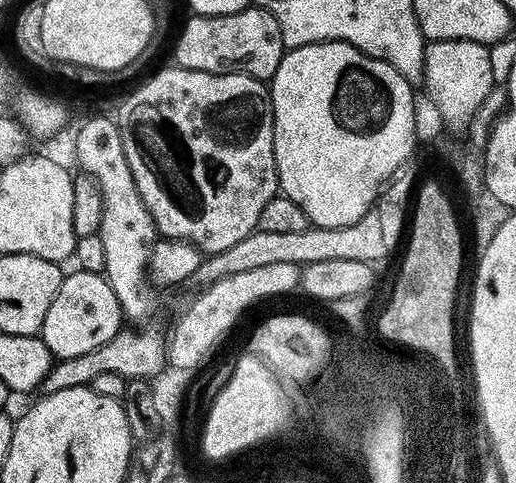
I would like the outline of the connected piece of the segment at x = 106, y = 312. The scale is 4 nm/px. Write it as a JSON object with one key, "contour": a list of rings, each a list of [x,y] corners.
{"contour":[[[76,268],[65,273],[62,284],[58,288],[58,296],[50,303],[46,311],[46,320],[42,320],[39,337],[50,348],[53,359],[86,356],[86,352],[94,352],[94,348],[102,348],[106,340],[114,340],[114,336],[125,321],[124,312],[120,309],[120,301],[110,288],[108,279],[103,274],[86,272]]]}

